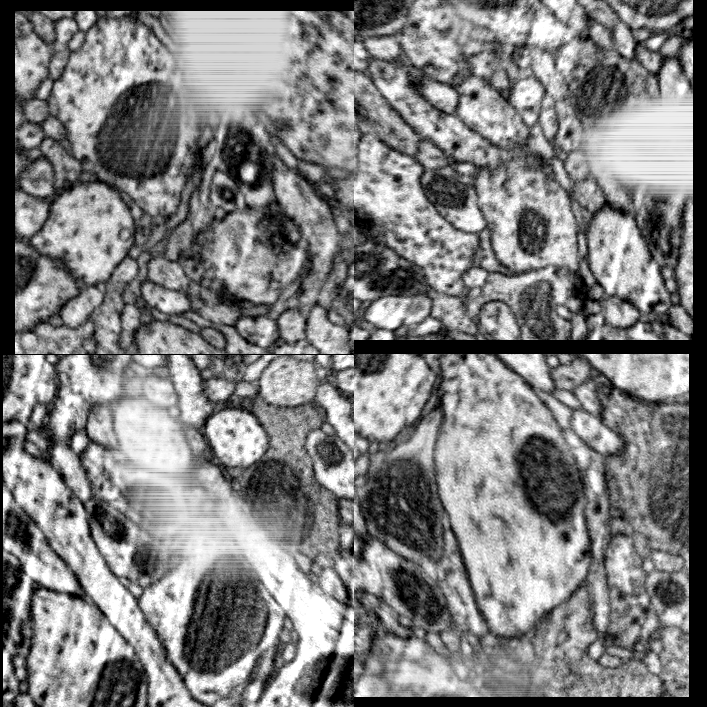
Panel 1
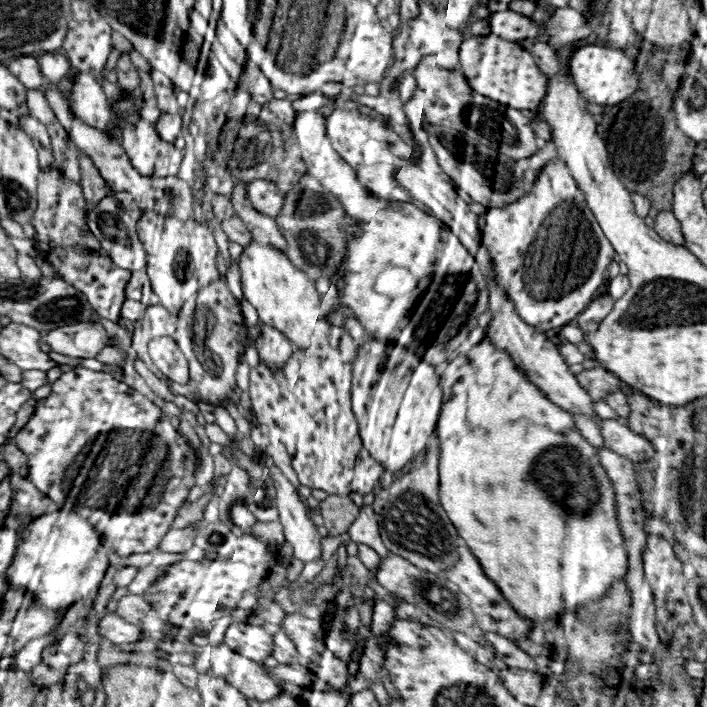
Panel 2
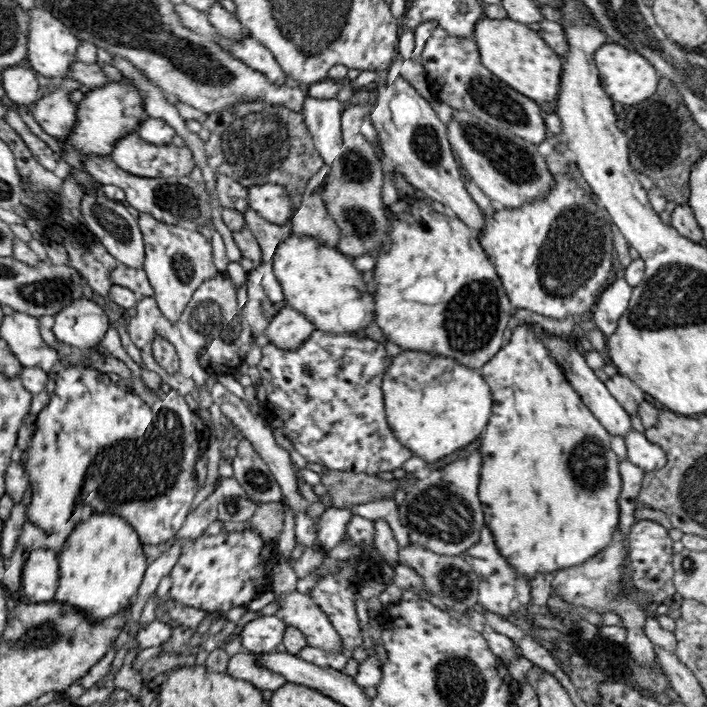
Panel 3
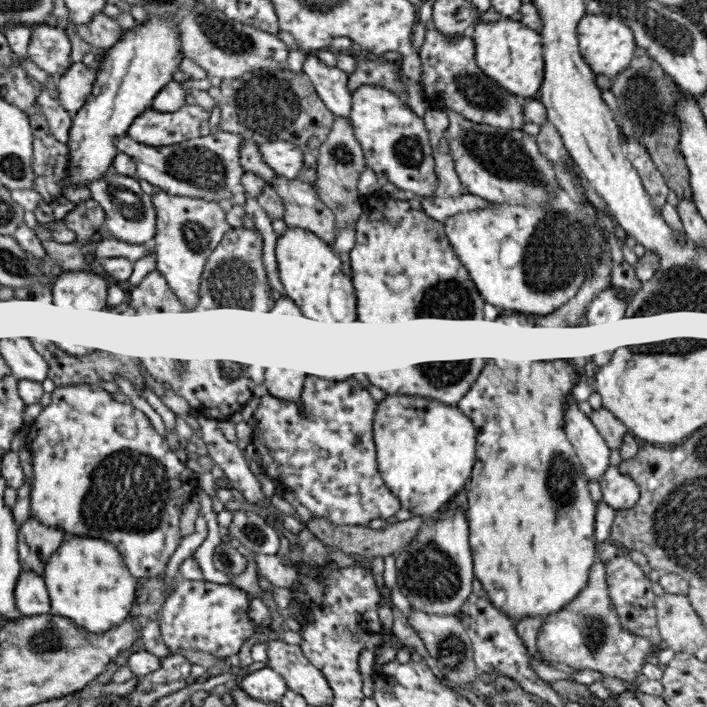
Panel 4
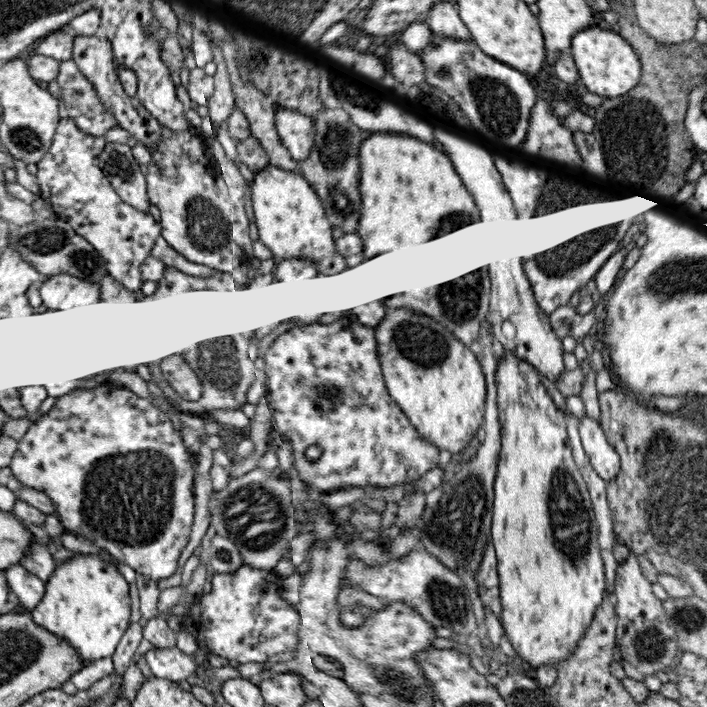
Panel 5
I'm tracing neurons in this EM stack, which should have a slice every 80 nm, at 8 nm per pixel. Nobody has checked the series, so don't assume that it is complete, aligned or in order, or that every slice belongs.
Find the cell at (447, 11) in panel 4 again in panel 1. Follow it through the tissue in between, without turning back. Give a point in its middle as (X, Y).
(99, 426)

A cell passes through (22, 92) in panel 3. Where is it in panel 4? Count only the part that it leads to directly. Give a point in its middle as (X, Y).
(48, 48)

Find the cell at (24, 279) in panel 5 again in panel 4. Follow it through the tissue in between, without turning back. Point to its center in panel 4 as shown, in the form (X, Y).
(24, 363)

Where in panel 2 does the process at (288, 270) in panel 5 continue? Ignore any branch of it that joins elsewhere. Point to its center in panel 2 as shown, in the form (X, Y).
(273, 348)

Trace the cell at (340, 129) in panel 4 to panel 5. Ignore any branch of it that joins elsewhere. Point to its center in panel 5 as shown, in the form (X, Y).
(331, 161)

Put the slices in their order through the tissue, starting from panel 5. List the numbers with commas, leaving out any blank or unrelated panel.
5, 1, 2, 3, 4

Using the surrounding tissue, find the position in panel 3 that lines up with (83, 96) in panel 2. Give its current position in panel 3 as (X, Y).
(55, 105)

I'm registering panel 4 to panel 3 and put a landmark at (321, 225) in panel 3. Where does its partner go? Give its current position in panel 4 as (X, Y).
(309, 210)

